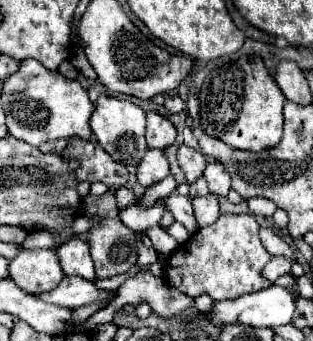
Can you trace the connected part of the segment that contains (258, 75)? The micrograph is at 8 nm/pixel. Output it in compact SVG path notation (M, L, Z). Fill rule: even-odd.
M241 55L235 61L215 67L203 81L199 91L199 117L207 135L225 141L235 149L263 151L281 141L283 135L283 103L285 95L273 81L259 55ZM241 87L241 103L237 111L237 89Z

